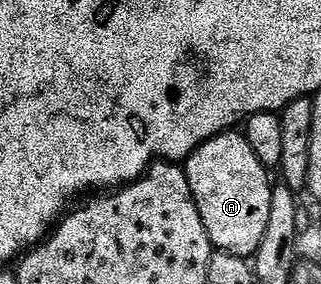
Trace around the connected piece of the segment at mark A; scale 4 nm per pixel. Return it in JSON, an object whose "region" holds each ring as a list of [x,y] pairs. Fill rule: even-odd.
{"region":[[[230,129],[211,137],[199,145],[184,160],[185,176],[191,185],[203,229],[218,252],[237,255],[241,259],[253,257],[267,227],[271,212],[274,184],[269,183],[270,172],[255,157],[255,149],[247,145],[244,134]]]}

